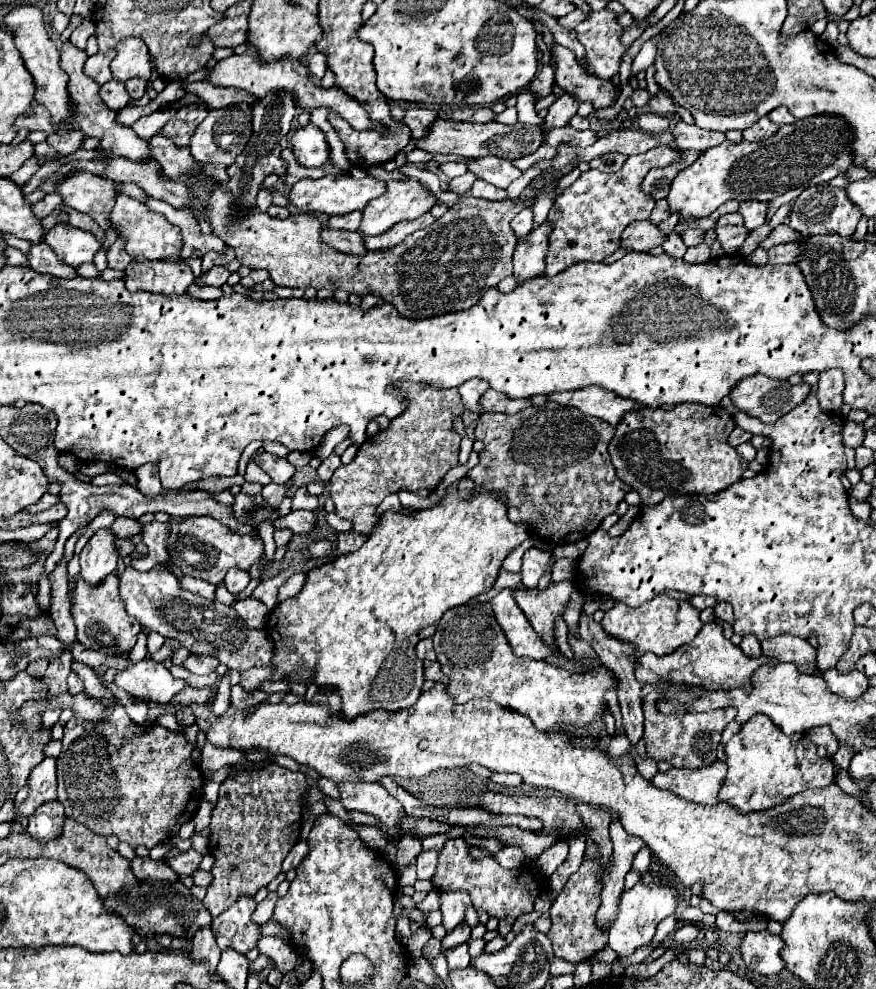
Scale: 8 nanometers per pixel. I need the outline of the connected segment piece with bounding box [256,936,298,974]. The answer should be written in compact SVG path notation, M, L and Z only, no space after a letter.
M263 936L257 942L260 954L270 957L280 973L293 970L297 963L297 954L292 946L275 936Z

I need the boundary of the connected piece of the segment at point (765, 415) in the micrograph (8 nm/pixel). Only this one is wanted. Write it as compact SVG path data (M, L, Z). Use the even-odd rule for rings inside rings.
M762 374L742 378L732 390L730 398L734 406L762 422L776 422L782 414L796 408L810 392L808 384L792 386L790 382L770 380Z

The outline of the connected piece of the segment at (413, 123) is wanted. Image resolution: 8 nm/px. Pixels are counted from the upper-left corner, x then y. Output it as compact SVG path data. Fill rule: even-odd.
M414 106L414 108L408 108L406 114L404 114L404 124L412 130L412 139L410 143L401 152L410 152L414 150L414 140L417 140L426 134L424 130L436 120L436 110L430 110L430 108L424 108L424 106Z

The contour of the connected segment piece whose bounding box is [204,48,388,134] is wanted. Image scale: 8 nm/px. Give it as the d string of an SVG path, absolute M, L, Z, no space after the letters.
M248 48L246 54L232 54L230 58L220 60L214 68L208 70L208 78L204 78L204 82L210 82L214 86L234 86L240 90L246 90L258 98L266 96L268 92L276 92L276 90L284 90L290 92L296 100L296 106L304 112L312 112L316 108L326 108L330 112L336 112L340 118L348 120L348 124L354 130L374 130L374 132L382 132L386 134L386 126L382 126L380 122L370 120L368 112L358 104L358 100L354 100L350 94L346 94L344 90L332 86L332 88L322 88L320 84L316 84L312 80L312 74L308 72L308 68L298 62L298 60L276 60L276 62L262 62L258 58L258 52L254 52L254 48Z

